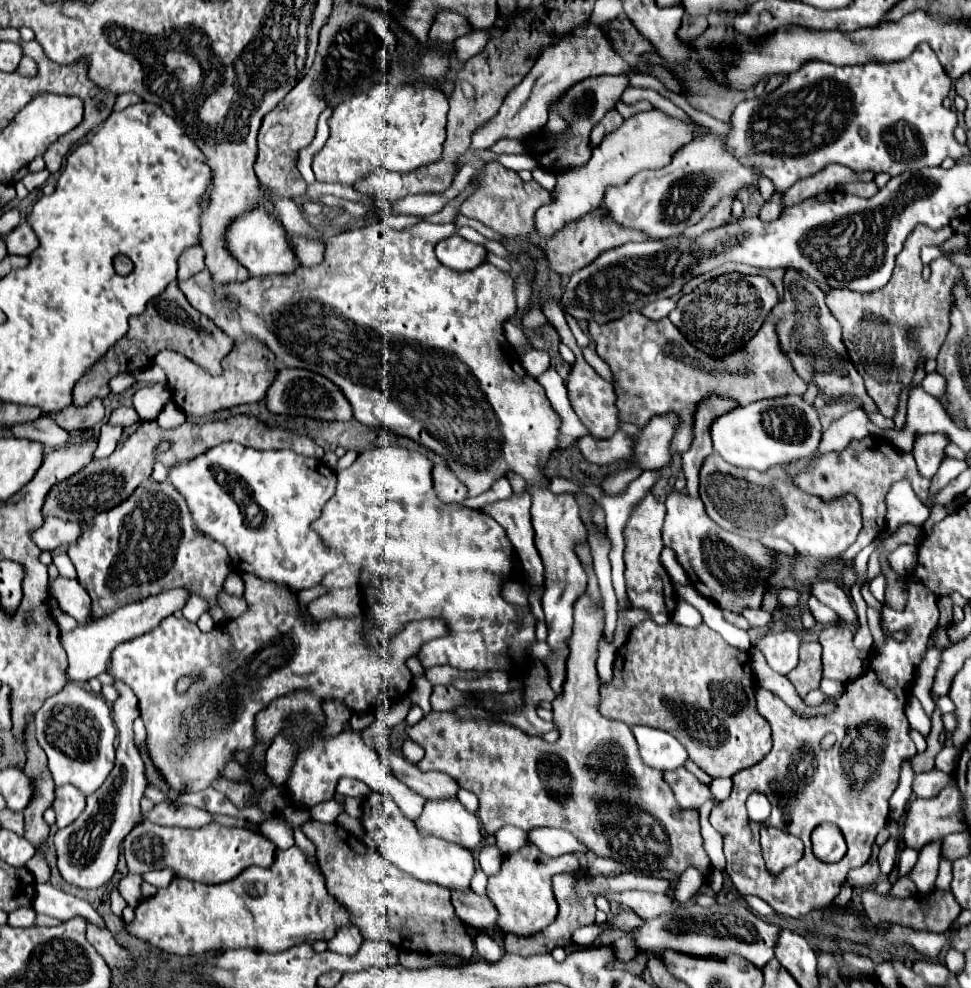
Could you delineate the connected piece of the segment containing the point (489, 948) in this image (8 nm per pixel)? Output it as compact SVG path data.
M478 934L476 936L476 940L474 940L474 944L476 944L476 950L478 950L478 954L486 960L486 962L498 962L500 958L502 958L502 954L504 954L504 950L502 950L502 946L498 944L498 942L494 942L490 936L486 936L486 934Z

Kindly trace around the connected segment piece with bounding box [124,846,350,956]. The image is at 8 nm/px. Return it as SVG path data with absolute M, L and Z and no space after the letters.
M296 846L288 850L278 850L276 860L270 868L252 866L244 870L238 878L224 882L224 884L196 884L184 878L174 878L168 888L158 890L152 898L146 898L136 908L136 918L130 924L124 924L126 932L136 936L138 940L158 946L176 956L190 956L200 954L214 948L258 948L268 952L288 950L300 942L316 942L316 940L330 940L336 934L336 926L348 926L348 914L336 906L336 900L326 892L324 876L316 874L308 862L304 862L304 854L296 850Z

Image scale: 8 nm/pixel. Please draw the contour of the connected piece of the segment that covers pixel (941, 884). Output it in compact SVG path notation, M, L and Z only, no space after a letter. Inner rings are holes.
M940 854L940 872L938 872L938 878L935 881L935 888L938 890L948 890L952 882L952 860L944 858Z

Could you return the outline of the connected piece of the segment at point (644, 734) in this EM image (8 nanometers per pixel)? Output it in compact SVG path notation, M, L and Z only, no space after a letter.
M632 726L642 760L662 772L674 772L688 760L686 748L670 734L650 726Z

